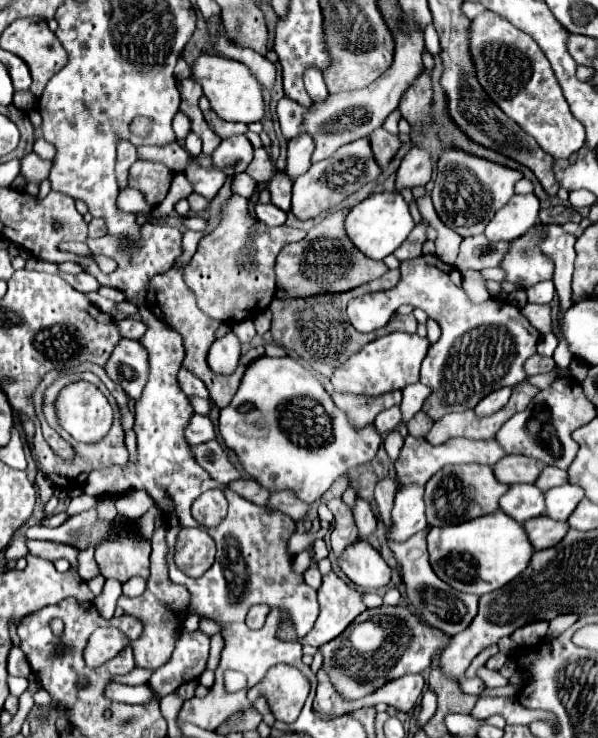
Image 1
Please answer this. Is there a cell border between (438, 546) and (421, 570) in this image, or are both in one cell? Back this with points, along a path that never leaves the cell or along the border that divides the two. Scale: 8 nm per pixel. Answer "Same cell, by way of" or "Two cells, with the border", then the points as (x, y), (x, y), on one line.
Two cells, with the border (429, 527), (430, 531), (426, 538), (426, 544), (430, 557), (429, 561), (437, 577), (448, 583), (453, 589), (476, 595), (478, 598)

